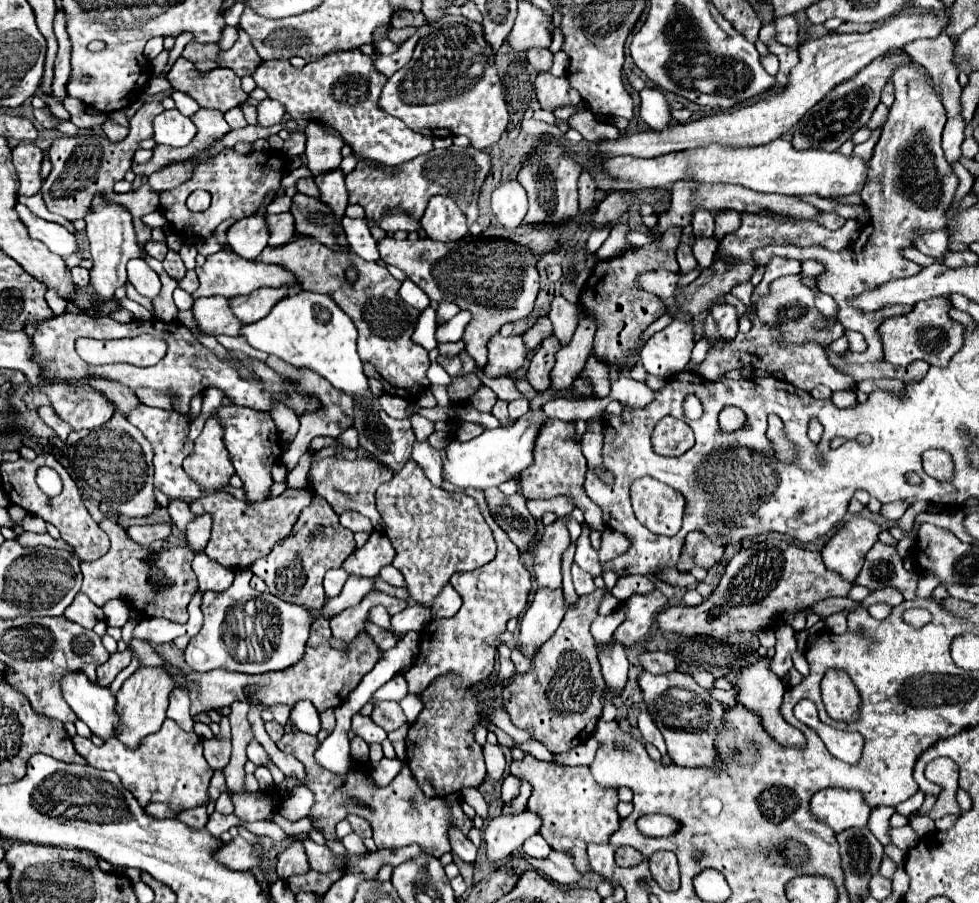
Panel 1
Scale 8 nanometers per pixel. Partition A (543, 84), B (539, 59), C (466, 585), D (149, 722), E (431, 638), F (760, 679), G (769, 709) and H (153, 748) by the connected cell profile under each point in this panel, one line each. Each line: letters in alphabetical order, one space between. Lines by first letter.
A
B
C E
D
F G
H

